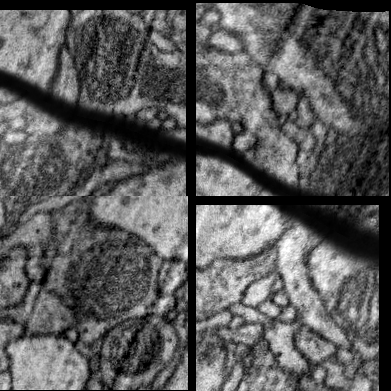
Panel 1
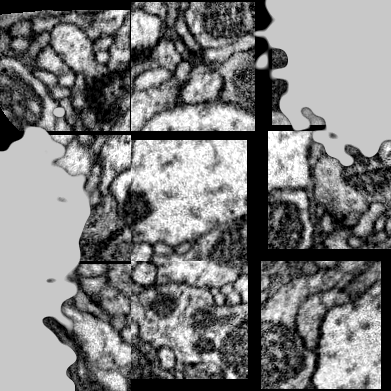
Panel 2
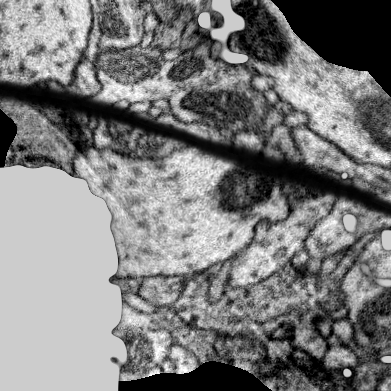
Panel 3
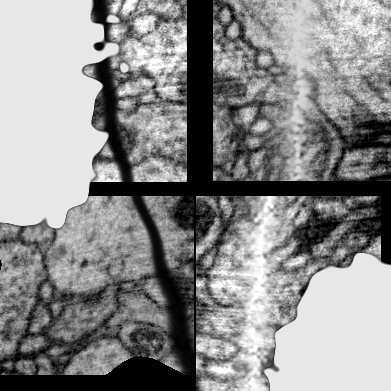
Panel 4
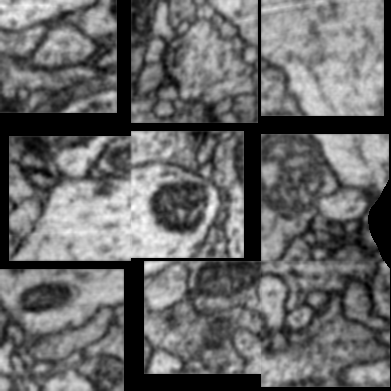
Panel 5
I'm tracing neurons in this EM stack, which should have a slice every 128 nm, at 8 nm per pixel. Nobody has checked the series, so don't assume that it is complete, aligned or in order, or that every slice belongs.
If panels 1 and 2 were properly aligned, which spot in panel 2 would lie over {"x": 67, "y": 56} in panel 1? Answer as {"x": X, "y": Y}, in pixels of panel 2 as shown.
{"x": 319, "y": 347}

